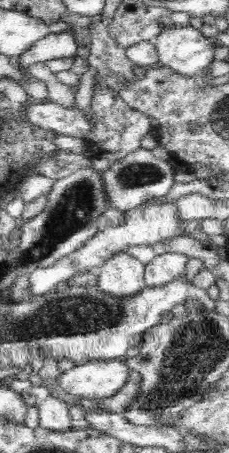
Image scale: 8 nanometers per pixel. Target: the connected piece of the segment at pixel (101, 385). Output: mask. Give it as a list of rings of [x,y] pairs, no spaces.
[[[120,358],[91,361],[61,373],[57,381],[64,391],[78,398],[108,399],[126,385],[130,371]]]

